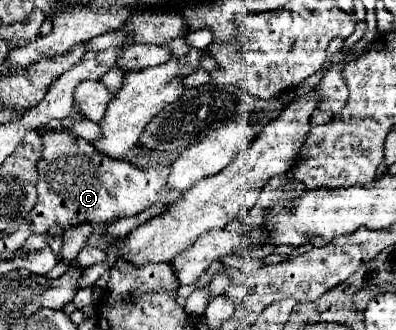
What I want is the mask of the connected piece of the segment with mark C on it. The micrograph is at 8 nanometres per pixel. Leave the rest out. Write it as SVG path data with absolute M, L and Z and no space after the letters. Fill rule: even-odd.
M51 132L43 136L43 156L39 160L39 180L37 180L37 204L25 216L19 226L19 236L49 232L53 224L75 226L77 222L113 222L125 216L143 212L155 200L175 202L181 192L167 188L169 166L153 166L149 170L139 170L125 160L105 160L97 156L89 142L83 138L64 132Z

